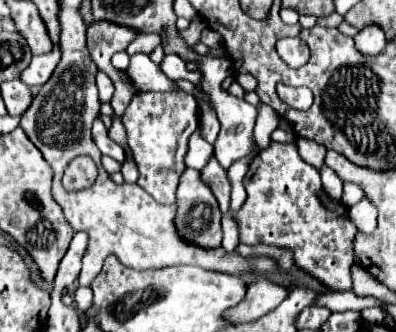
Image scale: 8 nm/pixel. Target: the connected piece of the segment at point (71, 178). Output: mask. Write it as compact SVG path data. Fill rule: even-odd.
M80 156L69 163L61 181L66 190L79 191L90 187L97 175L98 170L94 161L88 156Z

